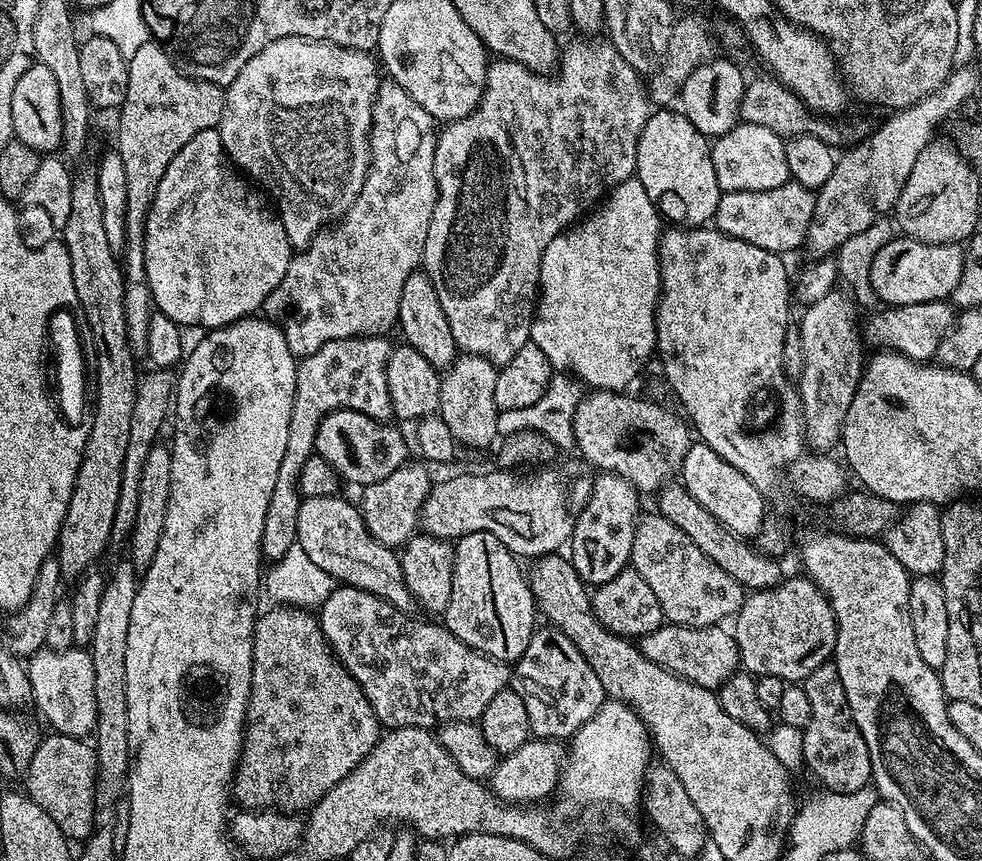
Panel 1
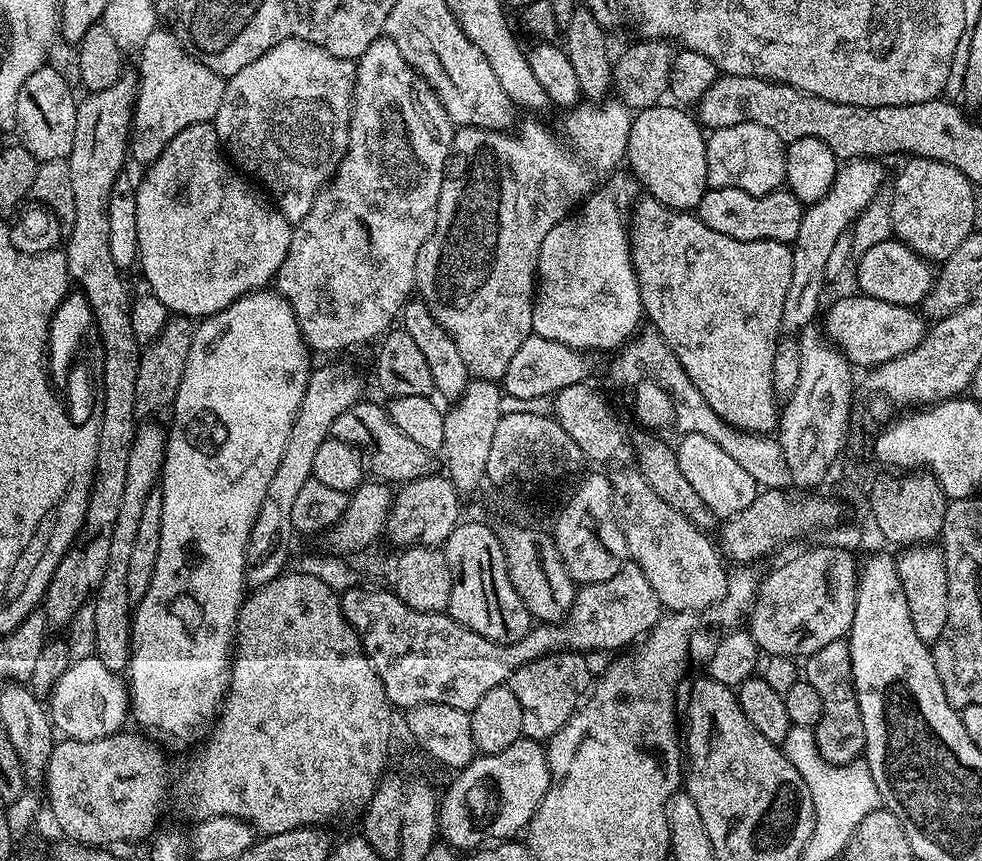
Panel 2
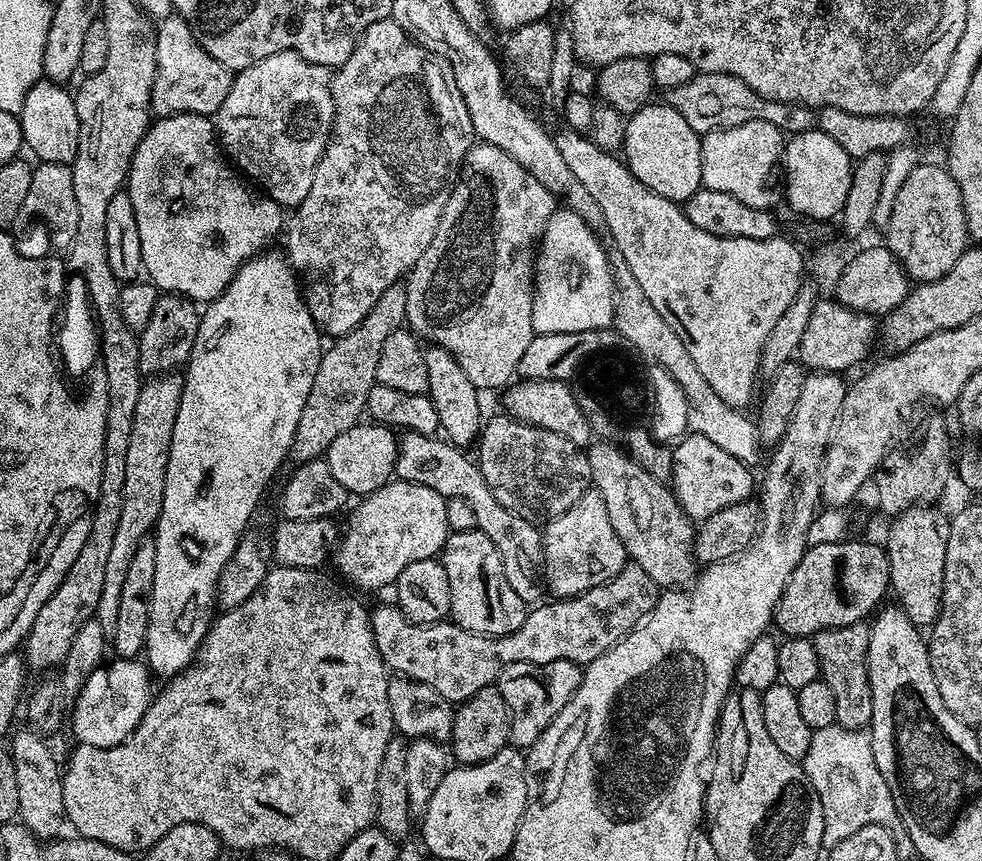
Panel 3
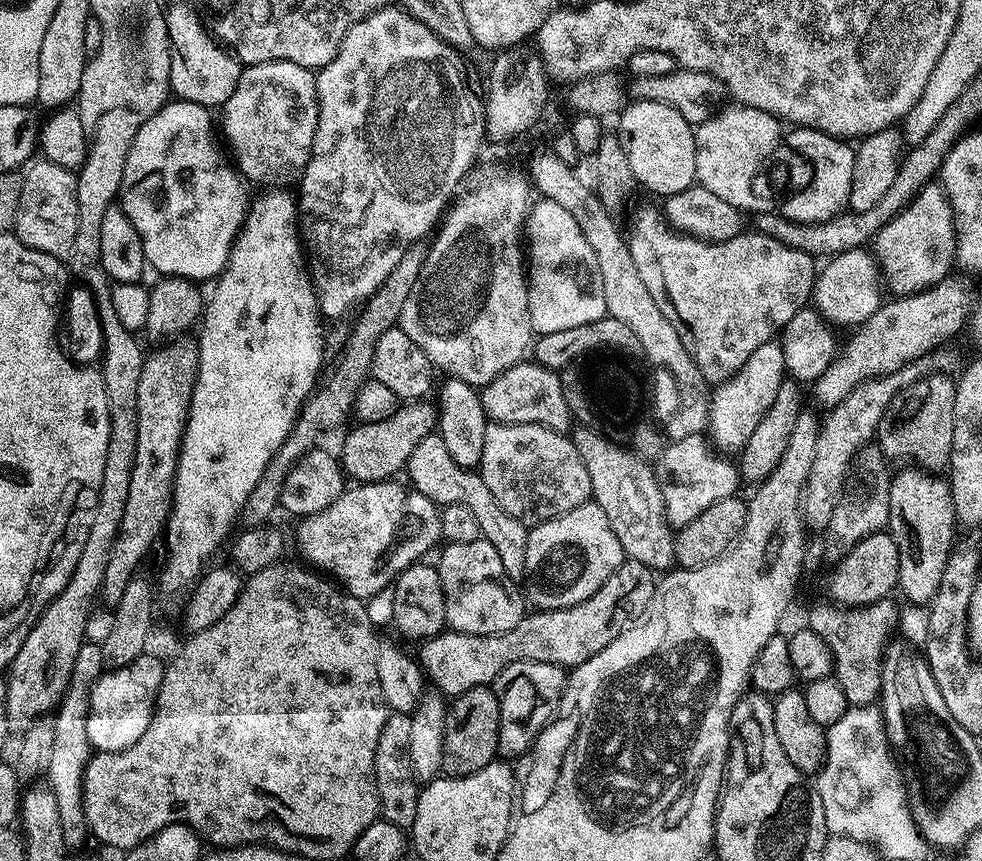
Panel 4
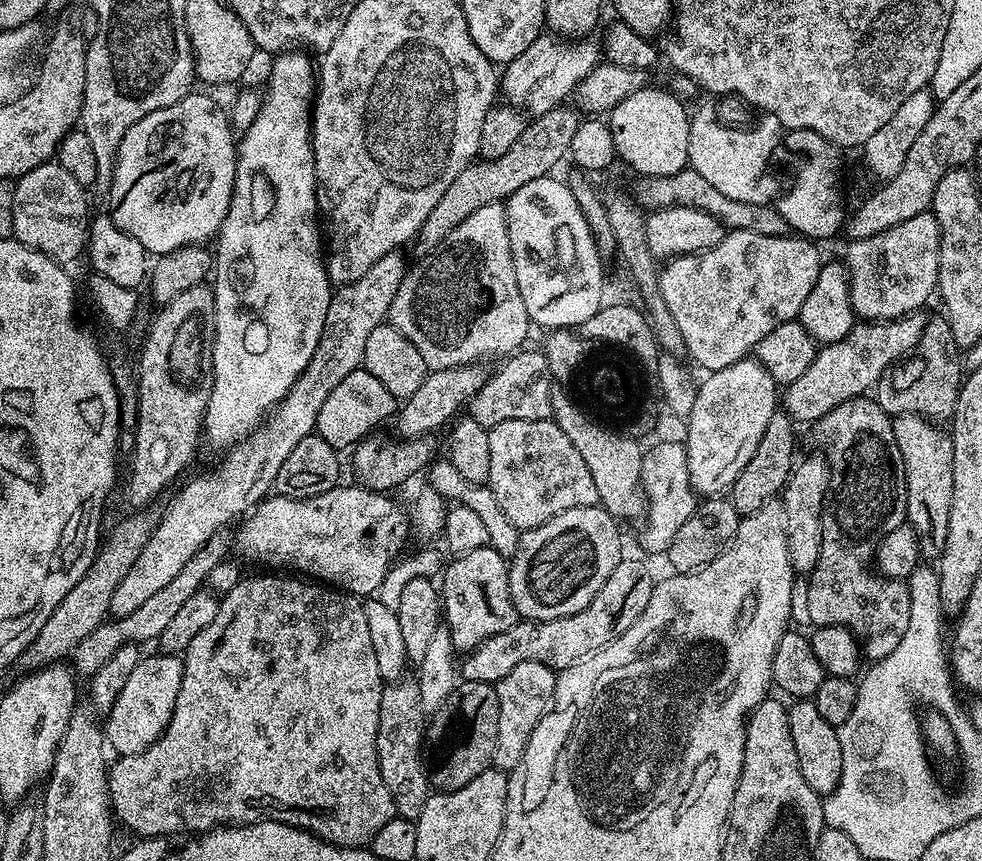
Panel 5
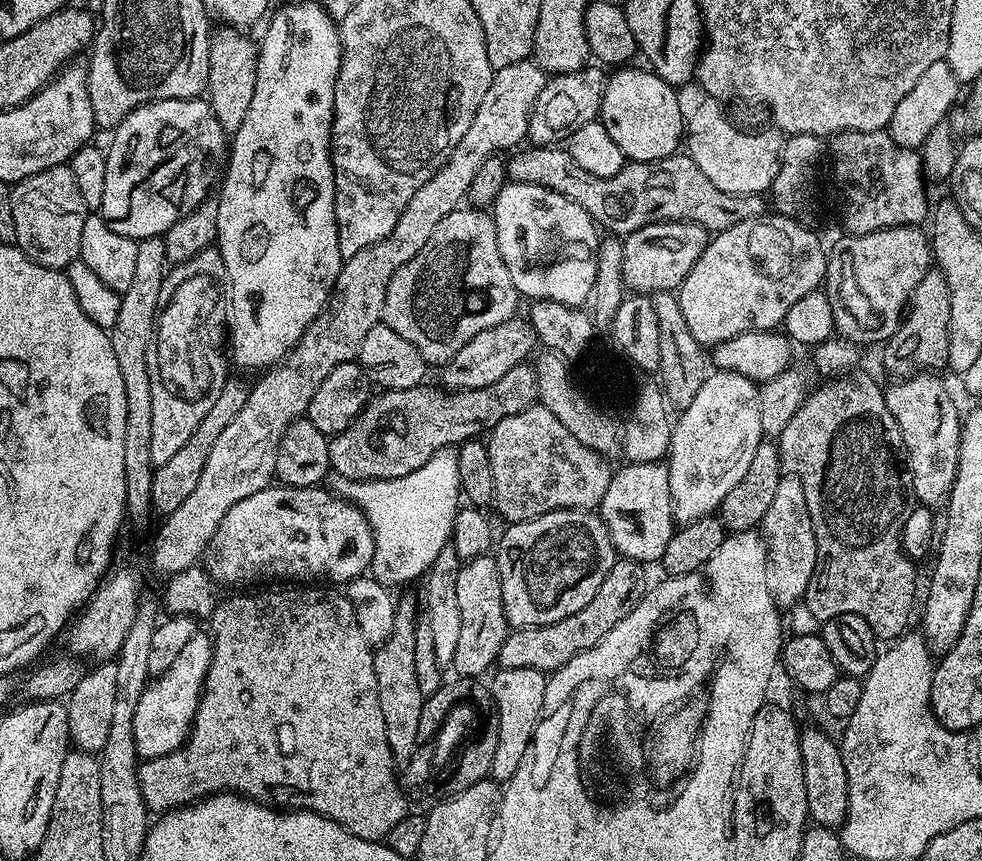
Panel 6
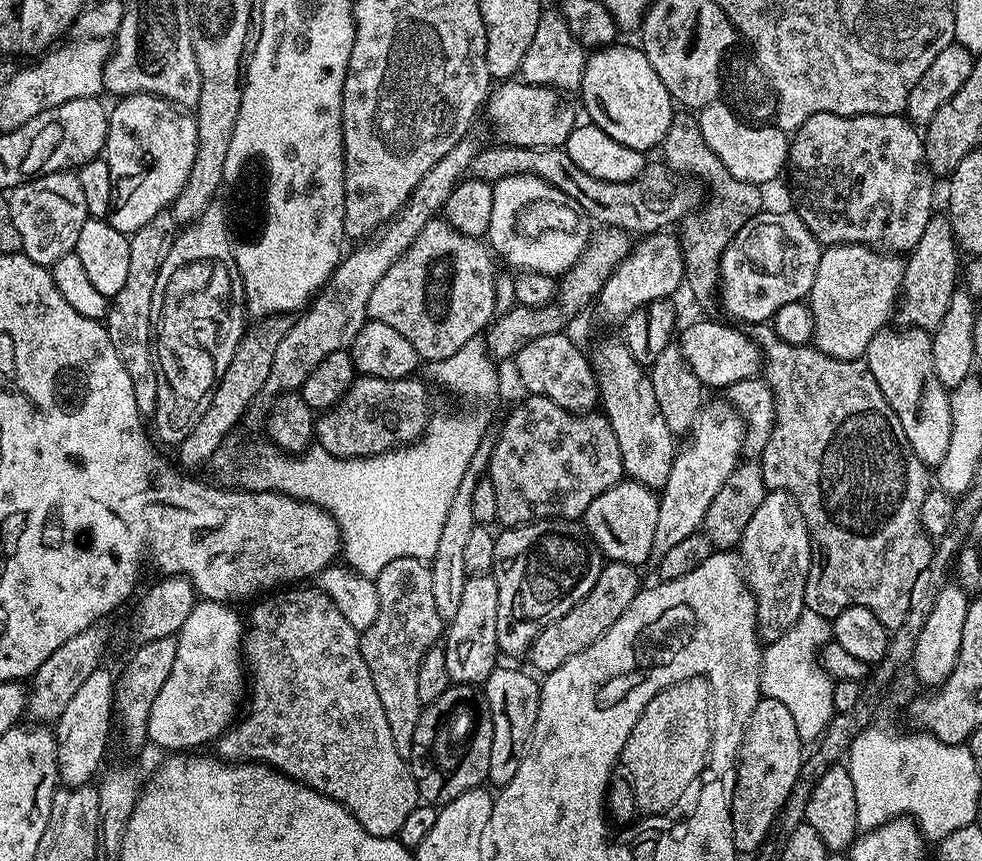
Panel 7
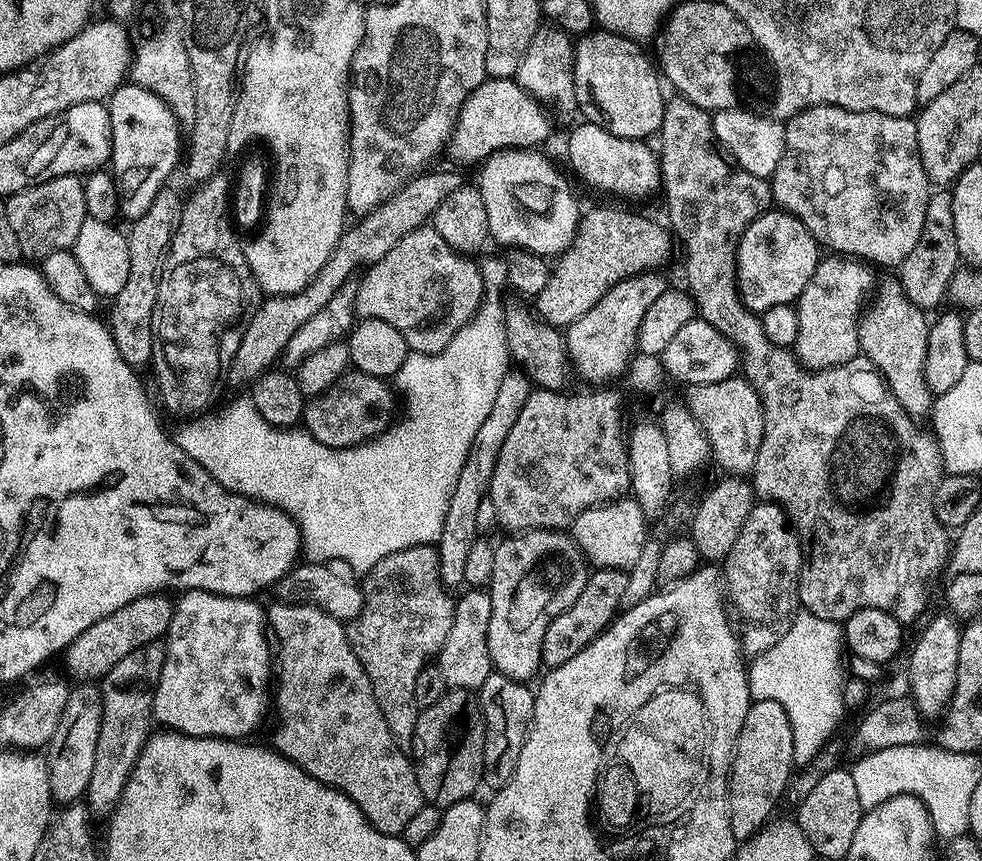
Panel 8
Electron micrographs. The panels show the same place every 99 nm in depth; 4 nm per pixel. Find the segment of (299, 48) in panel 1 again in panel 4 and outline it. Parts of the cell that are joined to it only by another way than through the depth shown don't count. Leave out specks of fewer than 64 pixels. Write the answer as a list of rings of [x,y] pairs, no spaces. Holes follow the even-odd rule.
[[[271,60],[270,62],[262,62],[261,64],[249,64],[241,71],[238,78],[238,86],[234,86],[234,94],[230,94],[230,98],[222,105],[222,113],[224,112],[224,132],[222,128],[222,136],[226,141],[227,147],[232,147],[231,155],[234,157],[235,167],[238,169],[241,177],[245,181],[264,180],[267,176],[276,176],[279,172],[288,172],[291,168],[296,170],[303,169],[308,162],[308,157],[312,154],[312,143],[314,142],[314,130],[318,126],[318,102],[316,101],[316,72],[310,68],[303,68],[294,62],[286,62],[285,60]]]

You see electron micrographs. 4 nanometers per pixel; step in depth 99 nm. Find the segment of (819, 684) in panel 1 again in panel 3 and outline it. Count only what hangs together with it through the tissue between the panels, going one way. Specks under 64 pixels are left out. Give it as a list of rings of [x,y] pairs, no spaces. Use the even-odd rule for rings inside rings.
[[[861,622],[848,628],[827,628],[817,632],[814,637],[818,662],[820,663],[820,679],[830,686],[834,693],[834,714],[836,724],[842,728],[867,729],[872,723],[872,695],[870,694],[870,678],[868,677],[868,647],[870,646],[869,625]]]

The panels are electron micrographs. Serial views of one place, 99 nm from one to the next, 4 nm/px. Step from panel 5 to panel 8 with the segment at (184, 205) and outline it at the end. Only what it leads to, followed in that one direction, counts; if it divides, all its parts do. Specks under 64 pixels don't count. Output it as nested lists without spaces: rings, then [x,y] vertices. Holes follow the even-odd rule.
[[[121,84],[107,97],[106,103],[112,127],[110,171],[116,177],[120,213],[125,221],[131,222],[146,214],[150,202],[169,183],[168,175],[175,168],[177,171],[182,160],[182,129],[166,102],[137,84]]]

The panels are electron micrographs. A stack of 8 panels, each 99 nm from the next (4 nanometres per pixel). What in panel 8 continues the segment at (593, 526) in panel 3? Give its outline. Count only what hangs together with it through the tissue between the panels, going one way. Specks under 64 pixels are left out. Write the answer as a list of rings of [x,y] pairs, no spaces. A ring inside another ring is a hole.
[[[539,528],[507,538],[495,545],[488,645],[495,671],[511,680],[528,682],[542,668],[540,655],[546,626],[562,610],[574,606],[574,598],[582,594],[582,586],[588,581],[590,565],[575,540],[564,530]]]

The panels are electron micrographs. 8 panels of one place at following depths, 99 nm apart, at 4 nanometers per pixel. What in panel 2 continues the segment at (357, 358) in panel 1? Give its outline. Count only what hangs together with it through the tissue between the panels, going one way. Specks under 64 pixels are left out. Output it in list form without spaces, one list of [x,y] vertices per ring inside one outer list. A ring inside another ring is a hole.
[[[324,364],[313,367],[308,375],[306,394],[302,394],[302,406],[298,406],[298,414],[294,418],[294,426],[290,426],[290,438],[286,438],[286,450],[282,450],[282,462],[278,462],[278,470],[274,470],[274,478],[270,478],[270,486],[266,486],[266,499],[262,502],[262,510],[258,510],[258,518],[254,518],[252,533],[248,539],[248,563],[246,565],[246,584],[255,590],[274,582],[274,578],[284,575],[289,567],[288,555],[292,552],[292,514],[294,502],[306,482],[312,479],[314,454],[318,454],[318,446],[330,438],[334,418],[342,414],[352,404],[361,399],[364,392],[364,380],[346,364]]]

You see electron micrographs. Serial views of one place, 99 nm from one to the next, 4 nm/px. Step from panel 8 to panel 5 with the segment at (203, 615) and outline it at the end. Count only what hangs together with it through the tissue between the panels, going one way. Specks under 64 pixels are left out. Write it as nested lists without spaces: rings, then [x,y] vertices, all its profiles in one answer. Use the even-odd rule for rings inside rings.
[[[176,654],[145,655],[130,670],[126,678],[126,686],[122,686],[122,694],[114,702],[114,706],[106,714],[106,740],[116,754],[133,756],[146,750],[159,740],[164,728],[174,714],[174,702],[178,698],[178,686],[182,686],[184,662]]]

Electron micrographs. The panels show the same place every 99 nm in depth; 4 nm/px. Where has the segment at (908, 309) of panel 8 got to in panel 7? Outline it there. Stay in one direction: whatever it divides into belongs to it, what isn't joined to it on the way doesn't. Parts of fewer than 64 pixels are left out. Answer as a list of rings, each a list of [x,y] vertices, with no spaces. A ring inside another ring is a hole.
[[[922,328],[888,331],[882,330],[870,338],[866,353],[868,369],[894,414],[898,414],[898,422],[902,422],[902,430],[916,457],[926,465],[937,466],[950,447],[952,422],[949,389],[944,388],[942,382],[938,382],[938,374],[934,374],[932,337]]]

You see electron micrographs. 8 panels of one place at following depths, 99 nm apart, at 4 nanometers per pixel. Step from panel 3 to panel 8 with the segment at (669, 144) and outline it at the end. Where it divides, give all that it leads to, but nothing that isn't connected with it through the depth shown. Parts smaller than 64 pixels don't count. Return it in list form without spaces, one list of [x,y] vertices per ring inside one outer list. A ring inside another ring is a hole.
[[[593,30],[585,32],[575,41],[572,53],[572,73],[574,74],[574,94],[576,108],[581,112],[583,119],[590,124],[602,126],[610,134],[618,138],[644,140],[648,135],[659,133],[662,126],[662,114],[666,103],[666,95],[660,89],[661,77],[657,69],[648,61],[641,45],[635,40],[628,40],[613,32]]]

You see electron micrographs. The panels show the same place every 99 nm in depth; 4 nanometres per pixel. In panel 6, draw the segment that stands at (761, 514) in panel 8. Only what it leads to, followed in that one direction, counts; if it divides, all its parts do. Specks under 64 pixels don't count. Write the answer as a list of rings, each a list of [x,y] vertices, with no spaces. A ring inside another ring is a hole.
[[[785,475],[778,482],[778,491],[770,510],[766,510],[762,535],[768,546],[768,585],[776,607],[791,610],[801,603],[804,591],[816,569],[816,539],[806,506],[806,490],[794,476]]]

